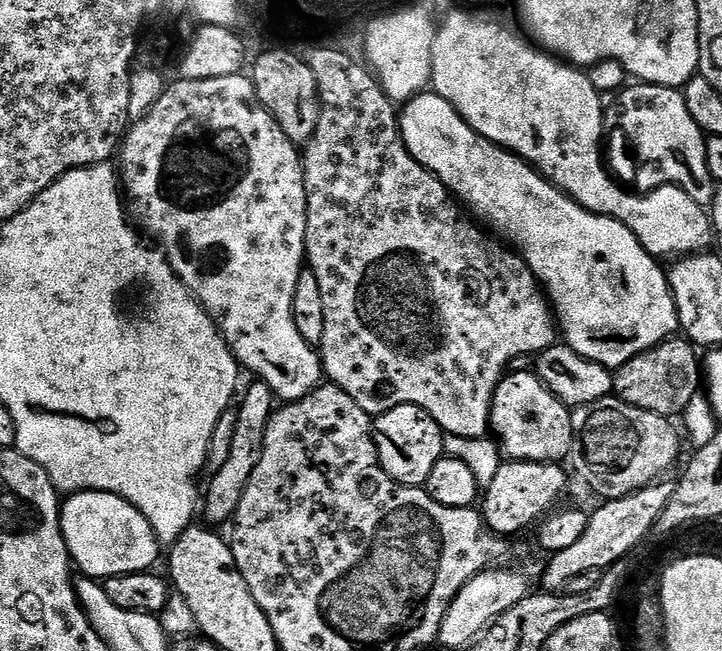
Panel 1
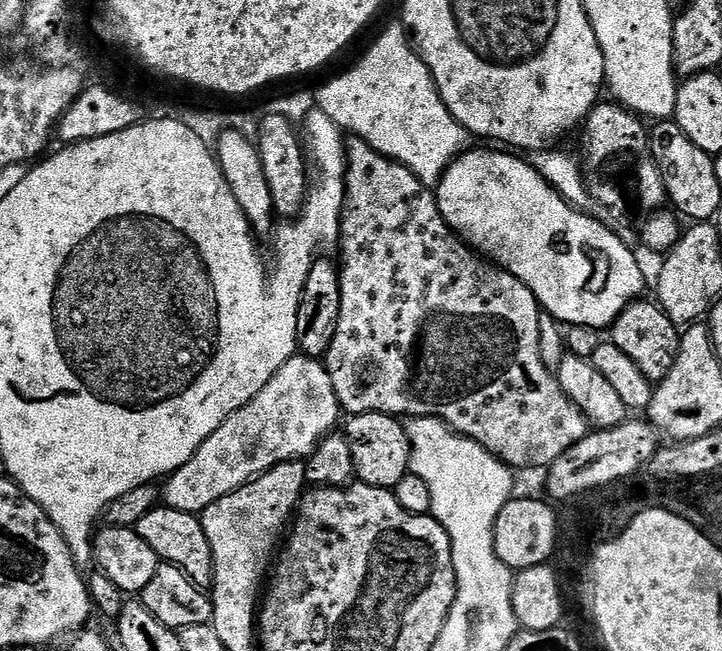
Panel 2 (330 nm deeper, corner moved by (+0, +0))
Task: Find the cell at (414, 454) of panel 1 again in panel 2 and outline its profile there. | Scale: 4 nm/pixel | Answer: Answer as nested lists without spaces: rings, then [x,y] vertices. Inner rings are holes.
[[[367,412],[351,417],[347,422],[349,424],[346,435],[359,483],[395,490],[398,482],[402,482],[402,478],[409,475],[412,466],[412,447],[407,427],[397,417],[381,412]]]

